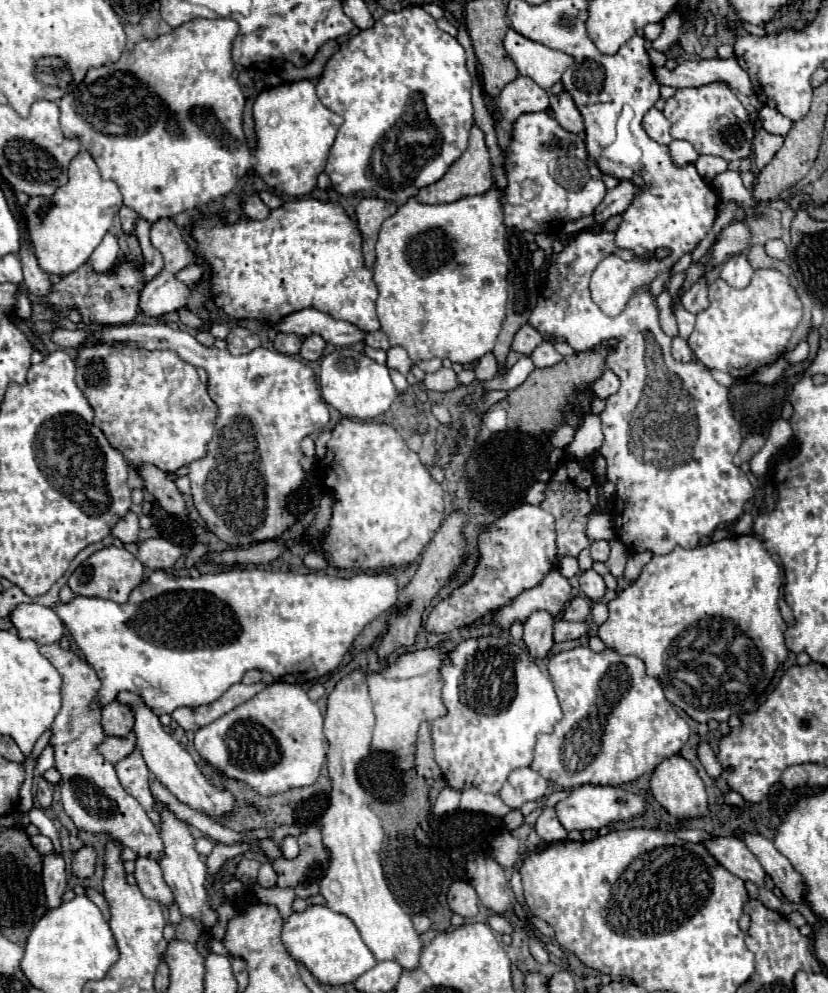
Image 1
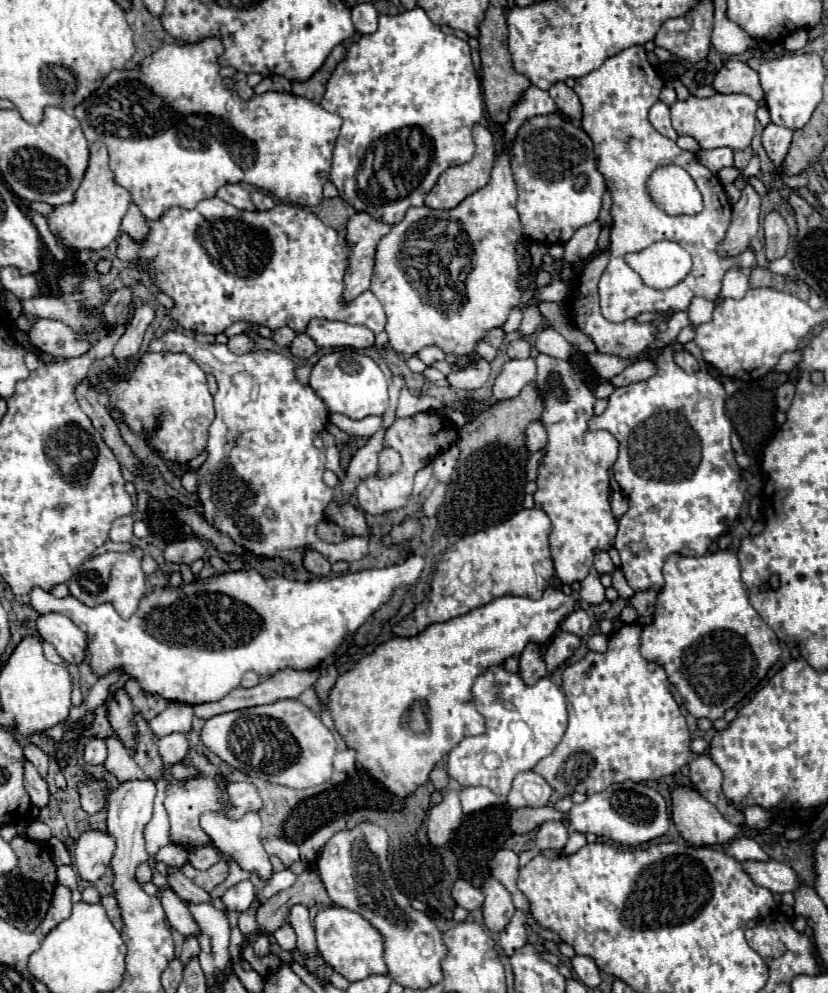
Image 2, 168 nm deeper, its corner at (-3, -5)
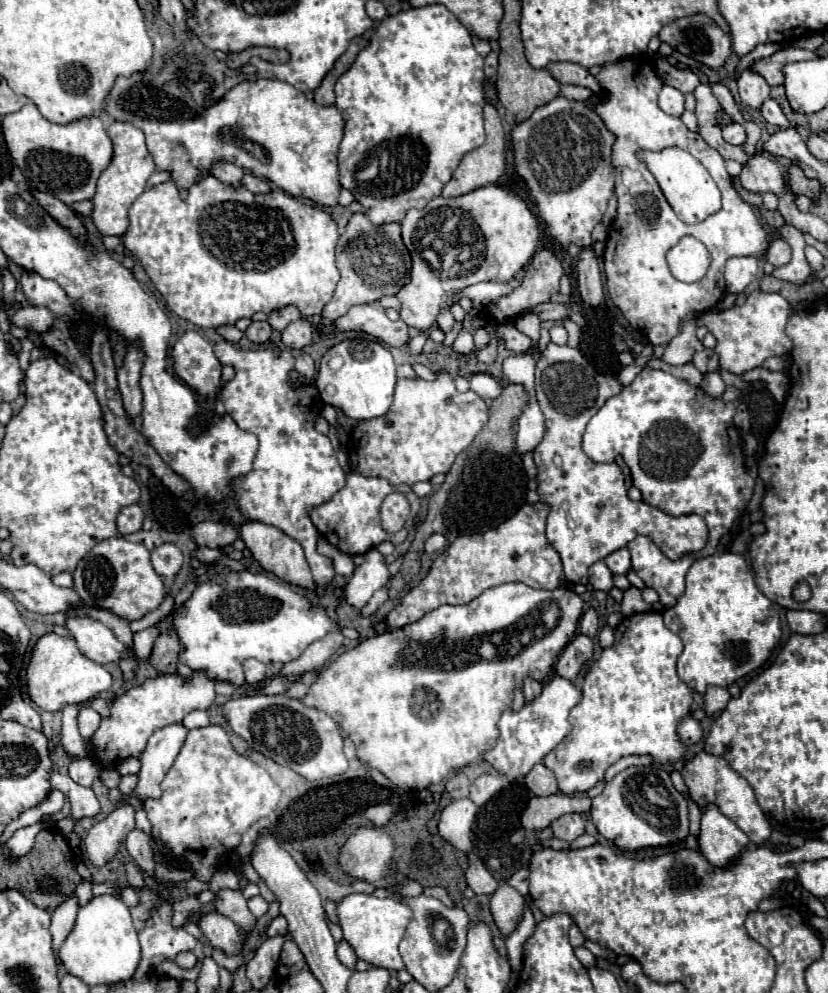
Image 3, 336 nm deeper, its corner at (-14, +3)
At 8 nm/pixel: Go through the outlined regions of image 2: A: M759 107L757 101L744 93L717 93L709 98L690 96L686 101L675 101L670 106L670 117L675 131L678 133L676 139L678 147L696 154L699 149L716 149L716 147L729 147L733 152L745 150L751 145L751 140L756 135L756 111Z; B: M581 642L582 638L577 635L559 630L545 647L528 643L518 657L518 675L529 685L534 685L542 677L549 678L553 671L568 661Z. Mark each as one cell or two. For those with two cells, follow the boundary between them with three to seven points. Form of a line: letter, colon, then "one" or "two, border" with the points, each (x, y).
A: two, border (678, 135), (689, 134), (697, 141), (701, 148)
B: two, border (543, 647), (542, 653), (546, 676)

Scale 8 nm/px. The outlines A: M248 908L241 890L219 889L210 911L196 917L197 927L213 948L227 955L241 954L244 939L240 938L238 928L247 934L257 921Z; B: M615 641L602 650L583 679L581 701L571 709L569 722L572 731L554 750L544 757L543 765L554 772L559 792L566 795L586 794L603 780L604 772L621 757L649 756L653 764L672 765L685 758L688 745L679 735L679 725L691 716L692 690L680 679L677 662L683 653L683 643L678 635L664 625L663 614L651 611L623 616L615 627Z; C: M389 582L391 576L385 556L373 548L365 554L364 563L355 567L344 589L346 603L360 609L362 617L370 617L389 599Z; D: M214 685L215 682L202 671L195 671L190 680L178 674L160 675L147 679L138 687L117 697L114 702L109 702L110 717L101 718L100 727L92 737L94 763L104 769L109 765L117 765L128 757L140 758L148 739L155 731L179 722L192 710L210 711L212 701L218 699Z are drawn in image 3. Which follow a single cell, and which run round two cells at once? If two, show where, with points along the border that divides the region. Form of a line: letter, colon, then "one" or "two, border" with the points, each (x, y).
A: two, border (211, 909), (226, 915), (237, 928)
B: one
C: two, border (388, 586), (385, 585), (376, 590), (360, 609)
D: one

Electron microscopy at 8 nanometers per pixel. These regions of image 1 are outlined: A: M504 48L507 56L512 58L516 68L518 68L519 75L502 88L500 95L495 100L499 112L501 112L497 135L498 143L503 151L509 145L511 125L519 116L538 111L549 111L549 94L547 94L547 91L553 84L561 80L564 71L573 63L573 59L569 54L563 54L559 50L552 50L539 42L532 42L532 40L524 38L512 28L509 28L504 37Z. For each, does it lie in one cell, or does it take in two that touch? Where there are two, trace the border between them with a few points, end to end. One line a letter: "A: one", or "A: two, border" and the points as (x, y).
A: two, border (519, 75), (531, 77), (546, 91)

